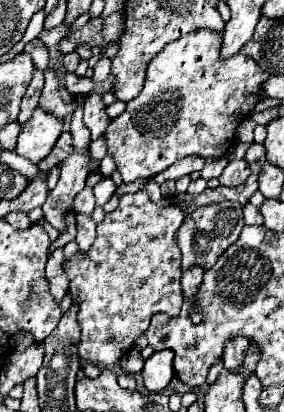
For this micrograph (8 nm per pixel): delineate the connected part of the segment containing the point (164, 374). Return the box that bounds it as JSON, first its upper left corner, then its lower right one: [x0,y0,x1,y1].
[142,350,174,392]

